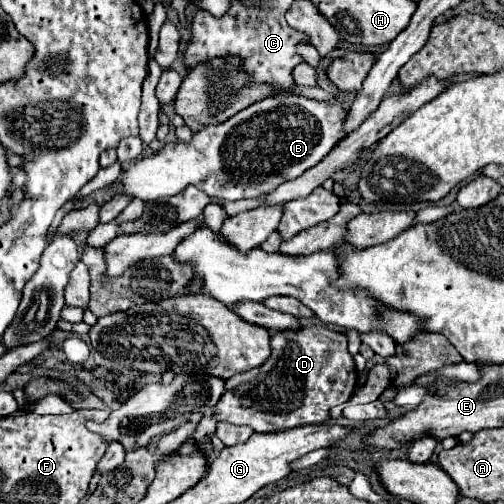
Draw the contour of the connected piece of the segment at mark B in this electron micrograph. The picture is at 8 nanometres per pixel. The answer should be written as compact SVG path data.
M299 95L267 97L239 111L223 125L209 125L207 129L201 129L199 133L195 133L191 143L173 141L167 143L153 157L137 161L135 165L123 171L123 191L145 201L155 201L161 197L171 197L175 193L181 193L187 185L195 185L197 189L205 191L209 197L217 197L225 201L259 197L263 193L271 193L275 185L279 187L281 183L291 181L301 173L305 173L307 169L311 169L313 165L317 165L343 137L341 135L343 119L345 119L345 109L329 101L313 101Z

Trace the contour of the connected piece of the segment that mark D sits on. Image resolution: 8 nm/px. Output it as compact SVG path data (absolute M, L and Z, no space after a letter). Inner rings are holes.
M309 325L299 331L275 331L271 355L259 375L225 391L213 409L215 421L247 425L257 433L275 433L309 423L325 423L329 409L349 401L357 385L355 361L347 351L347 337L329 325Z

